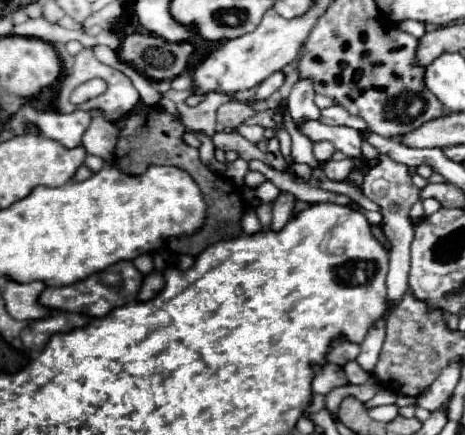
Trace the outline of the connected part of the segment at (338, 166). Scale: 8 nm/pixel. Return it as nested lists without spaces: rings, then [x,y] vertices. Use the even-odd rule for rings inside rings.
[[[328,160],[324,164],[324,174],[330,178],[330,180],[344,180],[346,178],[346,172],[350,172],[350,168],[354,168],[354,164],[360,164],[358,160]]]

